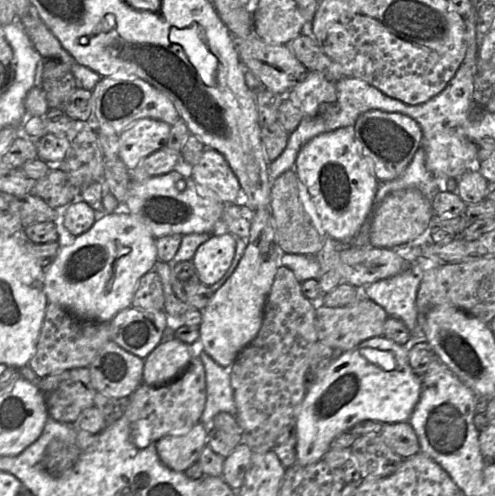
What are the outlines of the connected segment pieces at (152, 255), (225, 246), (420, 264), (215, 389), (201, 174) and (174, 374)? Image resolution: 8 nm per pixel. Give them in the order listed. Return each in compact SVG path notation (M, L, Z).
M122 208L96 221L88 231L77 236L73 244L60 247L52 264L44 267L45 295L49 303L58 305L78 319L110 322L118 312L132 307L140 279L154 270L157 260L156 238L142 219Z
M219 226L214 235L198 247L192 262L201 283L211 286L224 276L233 261L236 241L233 234Z
M424 257L408 263L408 267L395 276L359 287L364 287L367 297L383 307L388 316L402 320L412 332L417 320L416 298L424 272L439 264Z
M204 350L199 357L205 368L206 376L206 403L201 423L213 426L213 418L220 412L236 415L237 407L234 401L230 379L230 367L222 367L216 363Z
M213 148L205 149L199 162L190 168L190 176L206 192L215 193L224 204L233 203L241 189L225 157Z
M177 338L162 341L144 358L143 382L158 387L179 378L196 354L198 343L189 345Z

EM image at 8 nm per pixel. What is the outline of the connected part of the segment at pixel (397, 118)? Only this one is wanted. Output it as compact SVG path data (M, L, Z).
M366 111L358 116L353 129L362 155L370 162L379 182L394 180L402 175L417 149L422 146L420 125L413 118L398 112Z

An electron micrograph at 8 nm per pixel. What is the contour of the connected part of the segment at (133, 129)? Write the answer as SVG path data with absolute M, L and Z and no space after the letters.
M141 118L119 135L119 157L129 170L166 146L171 125L154 118Z

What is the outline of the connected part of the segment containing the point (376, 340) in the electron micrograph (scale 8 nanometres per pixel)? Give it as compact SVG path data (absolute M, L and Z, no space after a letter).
M381 335L361 342L333 360L322 372L322 376L316 377L302 401L300 412L295 421L297 428L296 463L306 466L320 461L338 435L349 431L362 421L374 420L383 424L409 421L420 399L422 376L414 373L409 364L408 355L407 346L399 345Z

